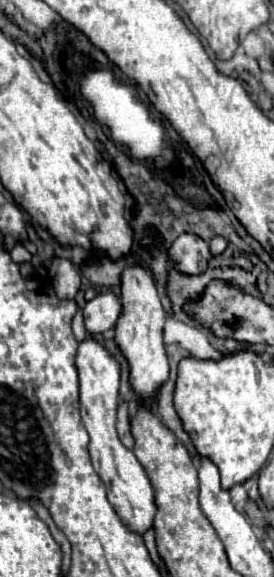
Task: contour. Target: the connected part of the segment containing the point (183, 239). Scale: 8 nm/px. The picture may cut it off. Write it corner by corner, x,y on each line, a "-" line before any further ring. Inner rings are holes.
180,234
168,250
168,256
184,274
202,274
208,266
208,260
212,258
208,242
196,234

